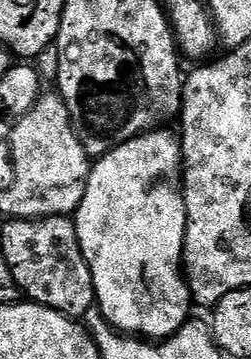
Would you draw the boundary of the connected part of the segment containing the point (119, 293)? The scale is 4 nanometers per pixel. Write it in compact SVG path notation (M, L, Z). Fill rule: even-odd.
M169 128L150 130L148 134L141 134L137 138L127 140L123 144L116 146L114 150L109 150L102 158L96 159L89 171L89 179L85 185L83 200L77 209L75 221L79 244L83 248L83 256L91 268L93 287L97 293L96 305L105 313L105 318L108 320L109 325L114 330L119 330L121 333L130 336L136 336L142 340L168 340L174 334L178 334L191 318L191 314L189 314L189 306L191 307L189 286L185 282L185 275L183 273L187 216L185 215L185 191L183 189L180 137L174 131L172 134Z

